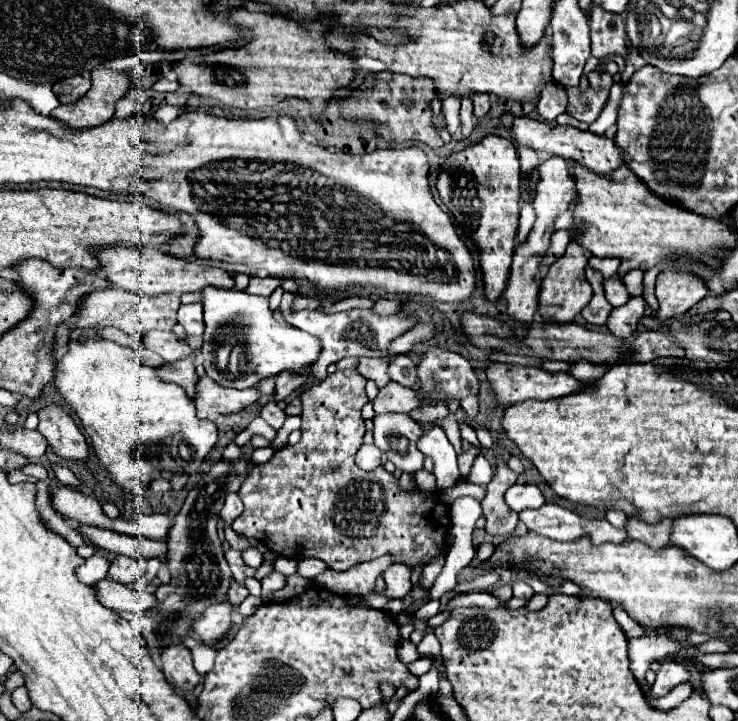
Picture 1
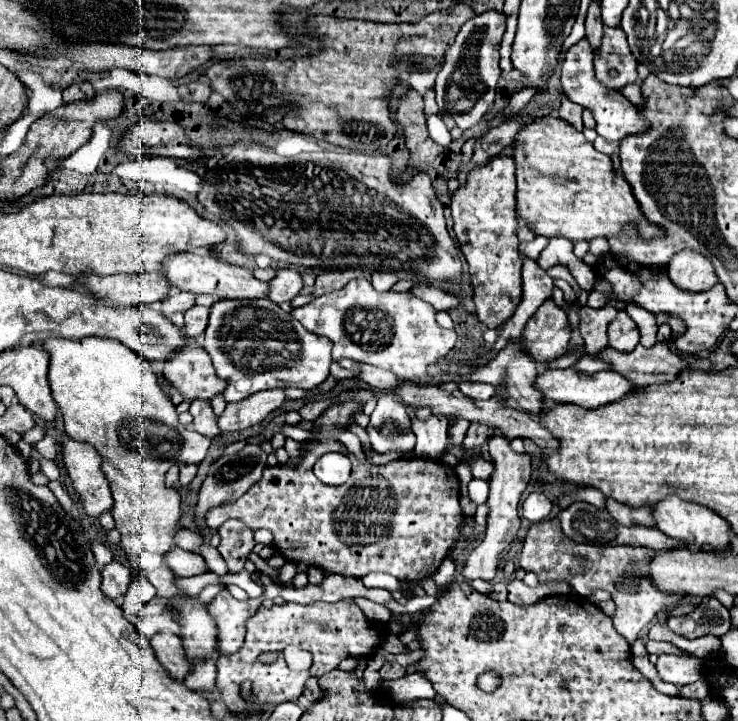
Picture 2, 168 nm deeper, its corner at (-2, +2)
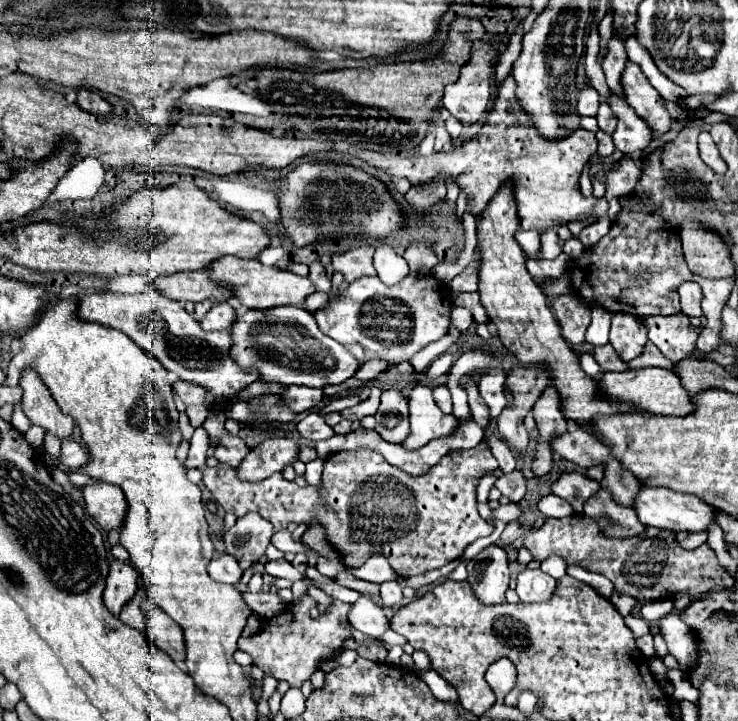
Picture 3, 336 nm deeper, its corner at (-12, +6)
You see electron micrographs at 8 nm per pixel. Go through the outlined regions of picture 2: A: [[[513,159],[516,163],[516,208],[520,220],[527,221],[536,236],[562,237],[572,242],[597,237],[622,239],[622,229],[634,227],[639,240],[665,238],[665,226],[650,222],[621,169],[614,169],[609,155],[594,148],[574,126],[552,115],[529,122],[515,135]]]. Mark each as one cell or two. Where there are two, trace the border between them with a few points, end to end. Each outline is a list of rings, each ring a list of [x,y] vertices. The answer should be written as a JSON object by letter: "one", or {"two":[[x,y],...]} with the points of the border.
{"A":"one"}

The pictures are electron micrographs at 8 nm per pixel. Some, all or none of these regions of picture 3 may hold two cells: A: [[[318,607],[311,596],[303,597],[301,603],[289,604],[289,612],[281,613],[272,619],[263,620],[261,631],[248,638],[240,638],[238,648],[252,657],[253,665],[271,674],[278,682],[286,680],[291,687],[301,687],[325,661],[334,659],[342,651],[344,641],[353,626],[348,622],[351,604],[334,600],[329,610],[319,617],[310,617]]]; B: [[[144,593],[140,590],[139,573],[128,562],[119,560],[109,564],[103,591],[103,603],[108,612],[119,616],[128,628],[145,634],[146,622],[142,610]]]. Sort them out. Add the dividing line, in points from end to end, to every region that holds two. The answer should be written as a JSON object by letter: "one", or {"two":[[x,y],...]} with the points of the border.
{"A":"one","B":{"two":[[140,590],[122,607],[118,613],[119,615]]}}

